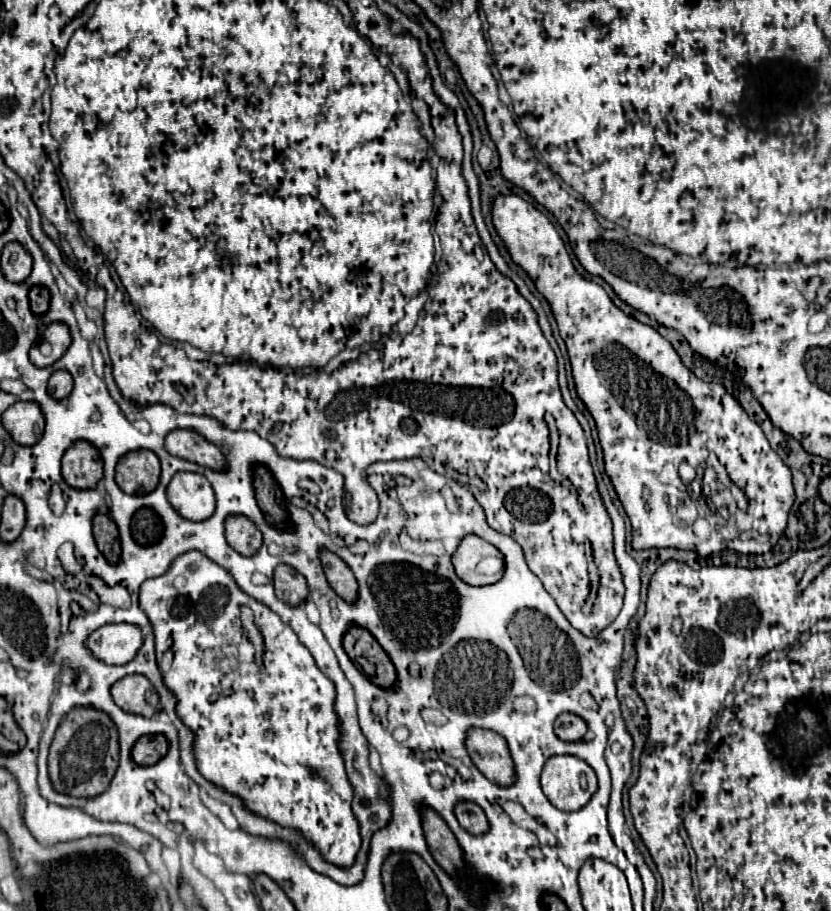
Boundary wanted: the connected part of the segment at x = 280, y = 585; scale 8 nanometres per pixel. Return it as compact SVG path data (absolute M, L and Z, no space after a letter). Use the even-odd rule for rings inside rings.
M279 564L275 568L275 594L287 604L301 604L307 598L309 588L305 578L293 566Z

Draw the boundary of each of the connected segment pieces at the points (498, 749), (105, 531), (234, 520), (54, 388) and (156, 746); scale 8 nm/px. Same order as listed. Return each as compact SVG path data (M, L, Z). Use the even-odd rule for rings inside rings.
M467 730L467 752L473 764L495 784L509 786L513 782L513 760L503 736L493 730Z
M95 514L93 516L93 536L103 552L103 556L109 562L117 562L121 554L121 544L119 544L119 530L117 524L107 516L107 514Z
M241 514L227 516L225 536L229 546L243 556L253 556L261 548L261 540L263 540L261 530Z
M57 370L55 374L51 374L49 378L49 394L57 400L63 400L71 394L73 390L73 378L67 370Z
M155 734L155 736L143 736L137 740L137 744L131 750L131 756L137 764L141 766L151 766L157 764L165 754L167 754L167 738L163 734Z

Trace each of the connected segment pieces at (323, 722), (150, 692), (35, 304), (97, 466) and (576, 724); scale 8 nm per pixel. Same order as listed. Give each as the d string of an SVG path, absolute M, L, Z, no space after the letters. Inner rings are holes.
M199 550L177 556L165 574L145 580L141 584L139 604L153 624L157 660L161 662L165 650L173 650L173 664L163 674L163 680L179 700L179 718L195 732L193 750L199 772L227 792L241 796L245 806L259 816L301 830L321 850L327 862L351 866L361 848L361 836L351 810L353 788L337 748L339 720L333 710L335 686L315 666L313 656L299 642L297 634L273 610L245 594L229 570L223 570ZM243 604L253 610L255 626L263 638L261 664L255 662L253 644L243 636L243 624L239 620L239 608Z
M141 674L121 678L113 684L111 694L115 704L121 706L125 712L153 718L159 710L159 694L155 686L151 686L151 680L143 678Z
M33 286L29 290L29 300L31 300L31 310L41 316L49 310L49 302L51 302L51 294L45 286Z
M77 440L63 454L61 474L73 488L95 488L103 478L103 460L99 450L87 440Z
M563 712L563 714L559 714L559 718L555 720L555 734L557 734L561 740L565 740L565 742L581 740L585 732L587 732L587 724L585 724L585 720L579 718L577 714Z

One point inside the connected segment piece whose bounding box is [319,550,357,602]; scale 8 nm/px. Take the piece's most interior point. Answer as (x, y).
(340, 577)

